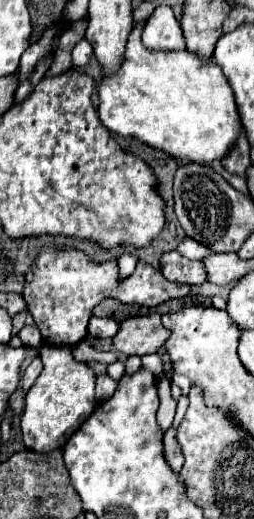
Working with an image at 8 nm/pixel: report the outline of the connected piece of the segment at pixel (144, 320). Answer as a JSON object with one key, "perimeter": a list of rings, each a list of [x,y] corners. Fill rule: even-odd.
{"perimeter":[[[159,313],[137,315],[121,323],[119,333],[113,337],[113,347],[123,355],[149,355],[157,353],[169,335],[171,331],[163,327]]]}

